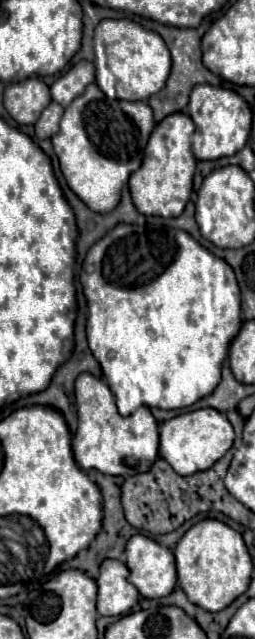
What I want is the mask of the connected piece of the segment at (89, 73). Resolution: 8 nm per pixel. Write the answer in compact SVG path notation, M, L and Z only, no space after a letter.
M81 61L51 85L51 97L61 107L67 107L93 81L95 81L95 65L91 65L89 61Z

